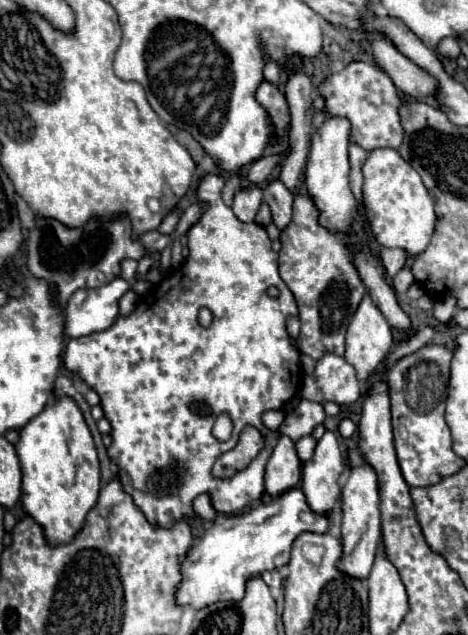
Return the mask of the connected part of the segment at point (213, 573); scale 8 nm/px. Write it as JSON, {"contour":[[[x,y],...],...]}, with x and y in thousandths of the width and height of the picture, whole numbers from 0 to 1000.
{"contour":[[[639,767],[600,776],[575,792],[541,795],[532,808],[485,811],[476,820],[455,824],[404,861],[387,887],[374,950],[434,959],[464,946],[506,946],[524,937],[524,912],[532,912],[532,906],[558,906],[558,899],[575,899],[575,893],[605,893],[618,887],[618,868],[635,843],[647,836],[694,839],[699,833],[703,814],[669,808]]]}

